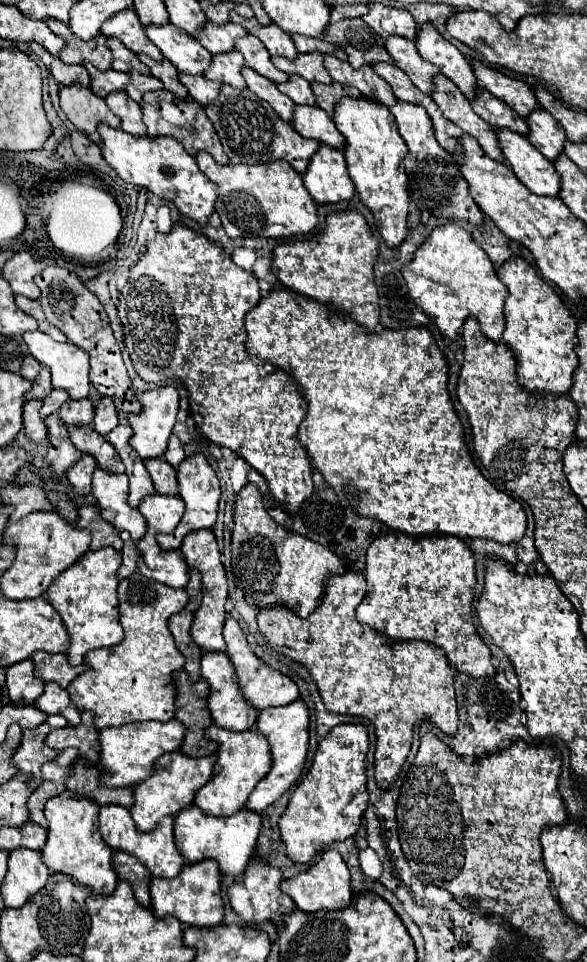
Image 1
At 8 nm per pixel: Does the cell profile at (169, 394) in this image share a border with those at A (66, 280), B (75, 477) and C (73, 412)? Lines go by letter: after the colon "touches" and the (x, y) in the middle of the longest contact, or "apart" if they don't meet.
A: touches (138, 401)
B: apart
C: apart

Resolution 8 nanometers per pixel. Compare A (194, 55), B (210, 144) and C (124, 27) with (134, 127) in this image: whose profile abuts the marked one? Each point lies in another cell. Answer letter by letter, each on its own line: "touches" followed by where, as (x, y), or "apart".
A: apart
B: touches (142, 120)
C: apart

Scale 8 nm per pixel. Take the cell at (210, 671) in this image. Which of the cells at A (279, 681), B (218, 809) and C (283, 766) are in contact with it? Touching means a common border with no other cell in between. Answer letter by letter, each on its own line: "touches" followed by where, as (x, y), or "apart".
A: touches (238, 684)
B: touches (231, 729)
C: touches (256, 720)

